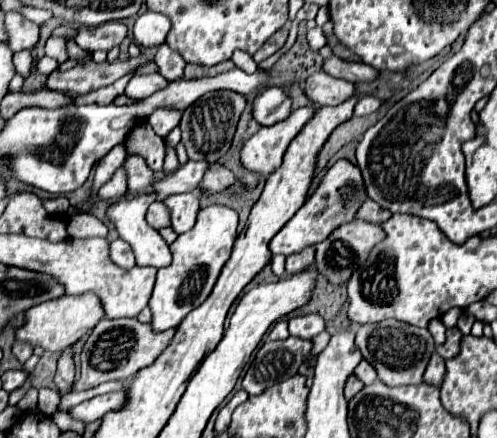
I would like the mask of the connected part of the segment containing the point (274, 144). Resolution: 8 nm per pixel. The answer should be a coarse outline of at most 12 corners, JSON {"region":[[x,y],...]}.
{"region":[[294,110],[258,130],[242,148],[248,170],[270,174],[282,164],[288,142],[318,110]]}

